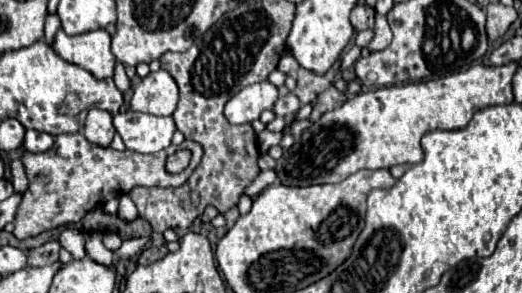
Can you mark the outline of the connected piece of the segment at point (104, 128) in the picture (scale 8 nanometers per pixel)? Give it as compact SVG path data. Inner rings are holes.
M90 109L86 117L86 129L84 135L90 143L100 145L100 147L110 147L112 137L114 137L114 125L112 125L112 115L102 109Z

